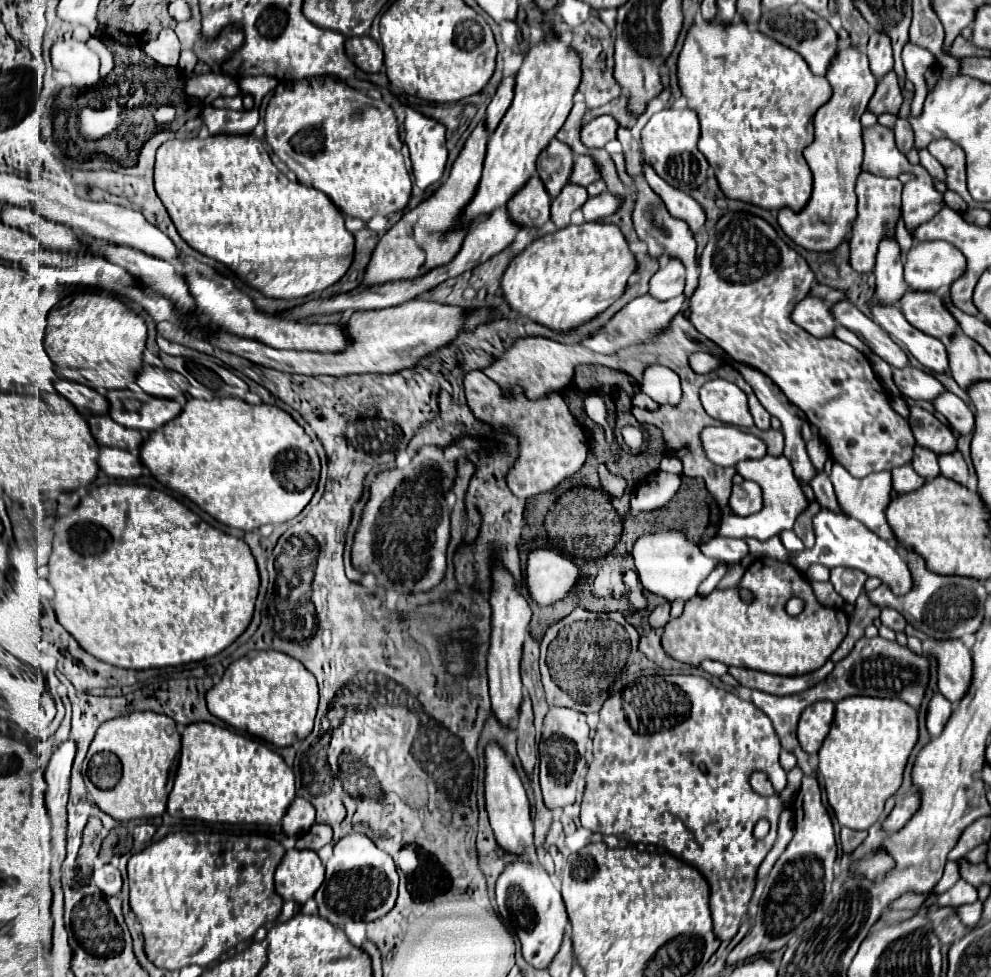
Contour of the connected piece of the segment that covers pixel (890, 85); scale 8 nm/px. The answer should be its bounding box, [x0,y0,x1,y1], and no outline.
[867,71,902,115]

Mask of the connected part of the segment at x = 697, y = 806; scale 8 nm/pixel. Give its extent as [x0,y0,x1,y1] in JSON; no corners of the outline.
[580,676,786,941]

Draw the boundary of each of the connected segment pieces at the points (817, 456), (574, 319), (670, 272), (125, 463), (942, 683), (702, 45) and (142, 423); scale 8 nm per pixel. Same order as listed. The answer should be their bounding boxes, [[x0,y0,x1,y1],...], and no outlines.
[[806,439,828,471],[500,221,636,333],[650,259,684,301],[98,447,144,479],[918,633,972,703],[678,21,832,213],[110,389,182,431]]

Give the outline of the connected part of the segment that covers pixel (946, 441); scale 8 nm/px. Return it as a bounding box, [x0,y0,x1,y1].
[910,407,958,455]

